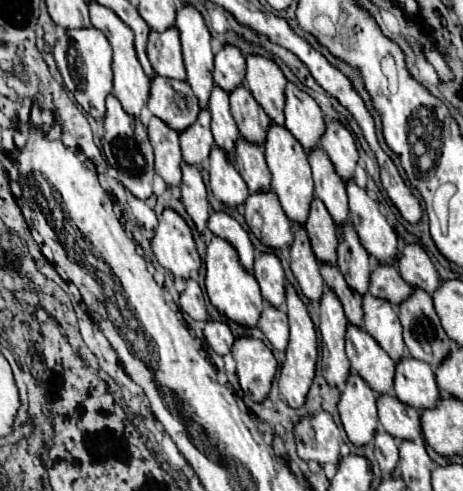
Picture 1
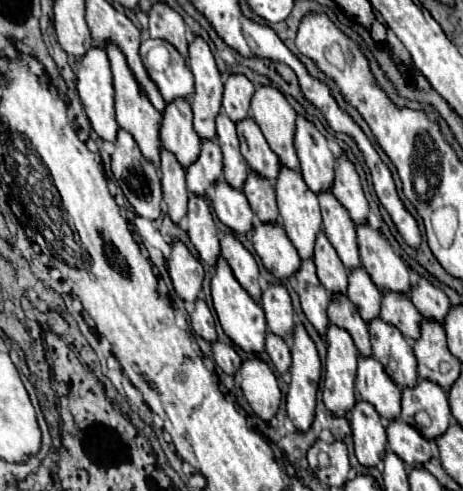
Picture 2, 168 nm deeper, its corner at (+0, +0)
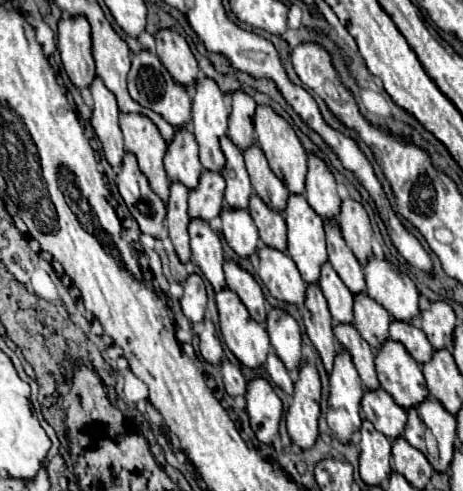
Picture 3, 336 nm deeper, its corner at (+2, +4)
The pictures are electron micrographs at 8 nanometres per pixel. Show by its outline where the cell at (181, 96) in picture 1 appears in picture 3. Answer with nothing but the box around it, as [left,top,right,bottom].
[165,129,203,189]

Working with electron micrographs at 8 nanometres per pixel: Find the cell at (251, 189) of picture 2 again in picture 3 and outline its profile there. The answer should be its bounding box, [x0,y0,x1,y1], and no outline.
[249,195,287,251]

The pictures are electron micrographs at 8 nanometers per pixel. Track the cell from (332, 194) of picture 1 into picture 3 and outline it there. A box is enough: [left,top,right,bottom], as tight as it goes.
[325,221,365,295]

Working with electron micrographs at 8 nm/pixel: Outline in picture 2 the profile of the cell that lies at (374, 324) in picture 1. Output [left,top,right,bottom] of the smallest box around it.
[369,317,417,387]

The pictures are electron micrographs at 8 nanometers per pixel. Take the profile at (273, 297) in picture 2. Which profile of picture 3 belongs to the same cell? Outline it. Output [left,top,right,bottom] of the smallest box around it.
[265,309,303,373]

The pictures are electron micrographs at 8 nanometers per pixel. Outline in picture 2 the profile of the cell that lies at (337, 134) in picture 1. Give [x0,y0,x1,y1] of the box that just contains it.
[331,153,367,223]

